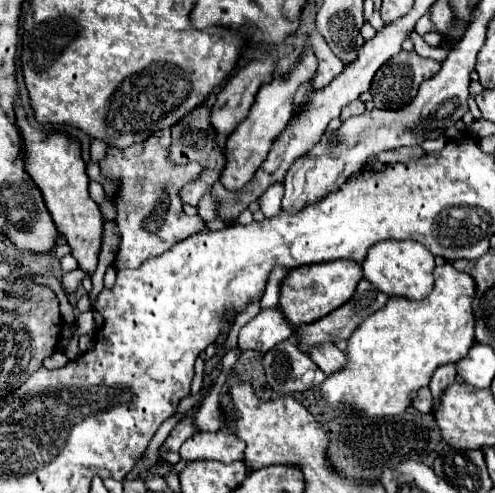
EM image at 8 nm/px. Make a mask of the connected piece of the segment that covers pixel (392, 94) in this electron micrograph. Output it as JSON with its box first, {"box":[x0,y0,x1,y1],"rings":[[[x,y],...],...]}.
{"box":[370,50,440,110],"rings":[[[414,50],[398,52],[374,76],[370,92],[376,108],[394,110],[402,104],[412,102],[418,92],[418,86],[424,78],[428,78],[426,74],[430,70],[440,70],[440,62],[422,58]]]}

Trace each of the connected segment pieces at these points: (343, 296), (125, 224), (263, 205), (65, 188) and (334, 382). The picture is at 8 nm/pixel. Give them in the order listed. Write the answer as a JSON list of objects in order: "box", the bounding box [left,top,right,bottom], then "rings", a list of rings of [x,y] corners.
[{"box":[280,260,364,326],"rings":[[[336,260],[336,262],[296,268],[294,272],[288,272],[286,280],[282,282],[280,308],[294,326],[312,324],[314,320],[320,320],[322,316],[328,316],[332,310],[346,304],[356,292],[356,286],[362,278],[364,278],[362,266],[352,260]]]},{"box":[100,128,204,270],"rings":[[[170,128],[158,130],[140,144],[132,144],[124,150],[108,148],[104,160],[100,160],[100,170],[106,180],[116,184],[116,226],[120,230],[120,246],[114,260],[118,270],[138,268],[144,260],[164,254],[174,244],[186,240],[188,236],[202,232],[204,224],[200,216],[188,216],[182,210],[180,190],[188,182],[202,174],[202,164],[174,164],[170,160]]]},{"box":[254,184,284,220],"rings":[[[276,184],[274,188],[268,188],[262,196],[260,196],[260,210],[264,212],[254,212],[254,220],[264,220],[264,216],[276,216],[282,208],[280,208],[280,200],[284,196],[284,186],[282,184]]]},{"box":[16,96,104,272],"rings":[[[20,96],[16,100],[16,124],[24,140],[24,160],[26,160],[28,176],[40,188],[44,202],[52,214],[52,220],[58,232],[70,244],[72,256],[80,262],[80,268],[84,268],[86,272],[94,272],[100,254],[100,236],[102,236],[104,220],[98,204],[90,198],[88,192],[90,180],[86,174],[86,164],[80,156],[80,144],[68,138],[66,134],[58,134],[58,132],[44,134],[40,128],[34,128],[28,122]]]},{"box":[322,264,474,416],"rings":[[[442,264],[434,268],[434,290],[424,300],[404,300],[402,296],[394,296],[388,304],[370,314],[348,338],[346,348],[346,366],[334,374],[330,374],[322,384],[324,402],[338,410],[360,410],[368,416],[396,416],[402,414],[410,402],[416,398],[416,392],[430,384],[434,370],[448,362],[458,362],[470,350],[474,342],[474,314],[472,314],[472,296],[474,296],[474,280],[458,272],[452,264]]]}]

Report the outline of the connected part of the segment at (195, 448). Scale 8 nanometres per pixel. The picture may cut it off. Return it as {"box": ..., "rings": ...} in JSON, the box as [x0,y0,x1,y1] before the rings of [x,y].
{"box":[180,430,244,464],"rings":[[[224,430],[198,432],[182,444],[180,456],[182,460],[218,460],[230,464],[234,460],[242,460],[244,448],[242,440]]]}

